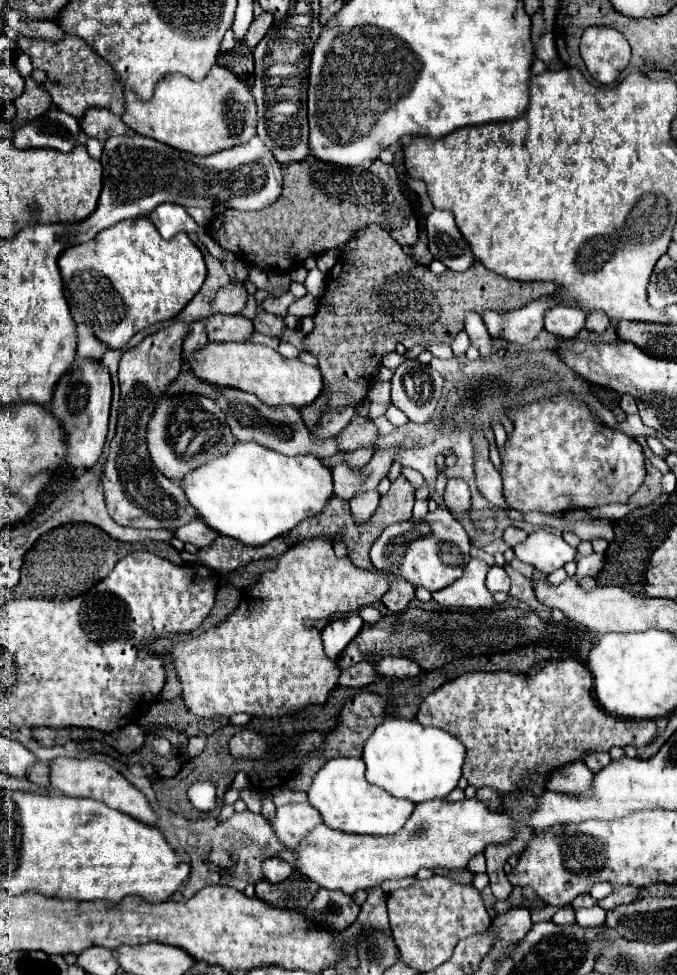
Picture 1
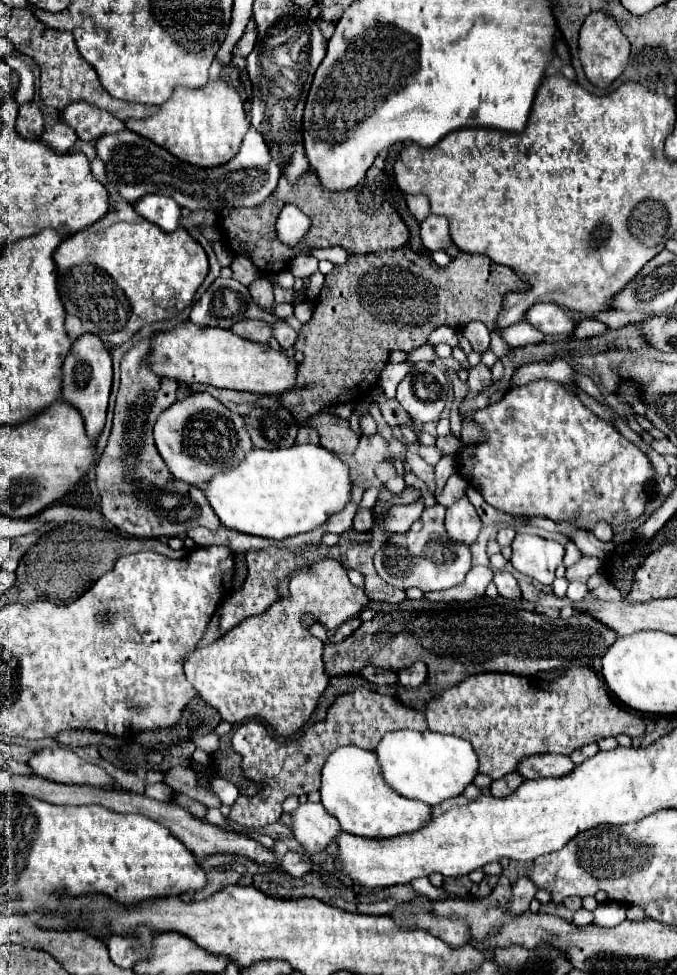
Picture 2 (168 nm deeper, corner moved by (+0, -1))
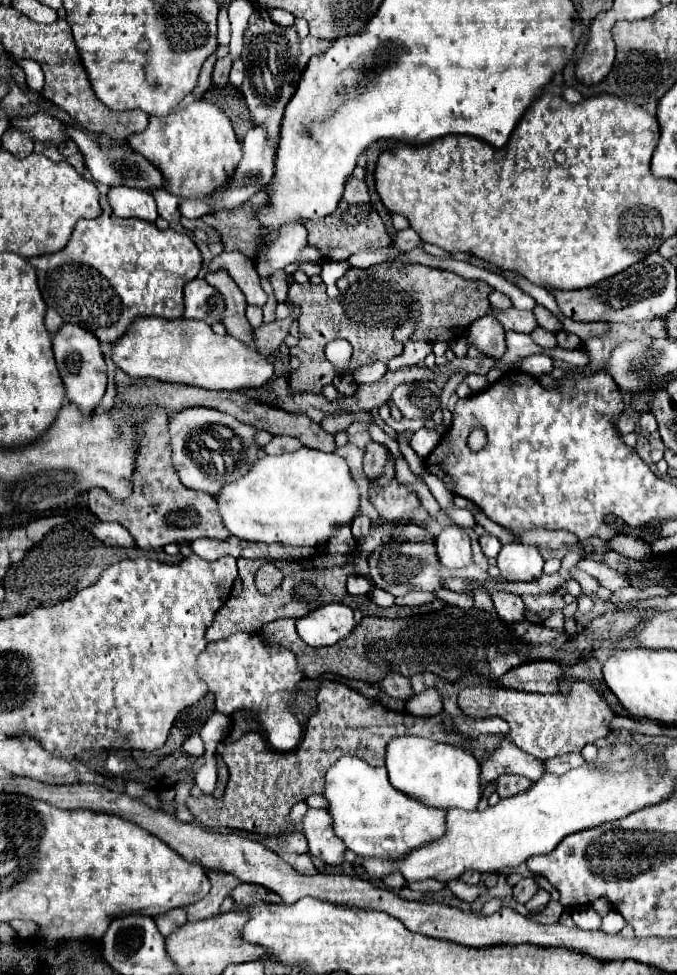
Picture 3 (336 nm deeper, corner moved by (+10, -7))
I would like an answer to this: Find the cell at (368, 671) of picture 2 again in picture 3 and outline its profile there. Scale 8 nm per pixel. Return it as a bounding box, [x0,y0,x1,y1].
[380,673,412,701]

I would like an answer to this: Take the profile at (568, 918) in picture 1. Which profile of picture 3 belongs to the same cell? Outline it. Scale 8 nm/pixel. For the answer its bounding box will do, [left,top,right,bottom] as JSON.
[572,905,602,929]

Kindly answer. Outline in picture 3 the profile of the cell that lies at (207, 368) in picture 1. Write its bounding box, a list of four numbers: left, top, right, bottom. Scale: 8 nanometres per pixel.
[112,317,272,391]

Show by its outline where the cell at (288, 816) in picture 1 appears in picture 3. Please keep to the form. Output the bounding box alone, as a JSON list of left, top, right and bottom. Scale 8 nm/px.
[302,809,346,865]

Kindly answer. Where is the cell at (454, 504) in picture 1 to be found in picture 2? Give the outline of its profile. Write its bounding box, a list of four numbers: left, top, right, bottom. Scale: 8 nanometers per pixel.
[446,495,480,545]

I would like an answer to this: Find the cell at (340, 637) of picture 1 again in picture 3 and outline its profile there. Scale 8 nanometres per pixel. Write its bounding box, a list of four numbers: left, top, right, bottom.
[296,605,356,647]

